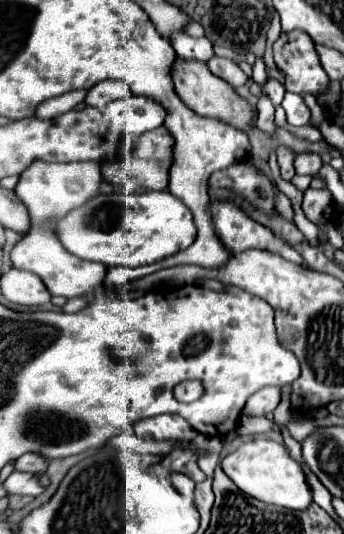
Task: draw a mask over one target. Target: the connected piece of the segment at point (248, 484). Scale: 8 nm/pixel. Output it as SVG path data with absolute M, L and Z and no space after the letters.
M262 437L252 439L248 443L242 443L234 453L228 453L220 461L220 467L246 495L252 495L268 505L304 511L312 503L312 489L306 481L306 473L302 465L290 457L288 449L282 443Z

